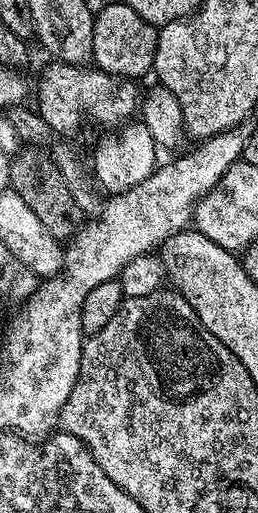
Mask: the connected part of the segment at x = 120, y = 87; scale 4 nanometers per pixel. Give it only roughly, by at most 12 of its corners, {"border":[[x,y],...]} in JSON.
{"border":[[51,60],[33,98],[59,136],[137,110],[136,83]]}

